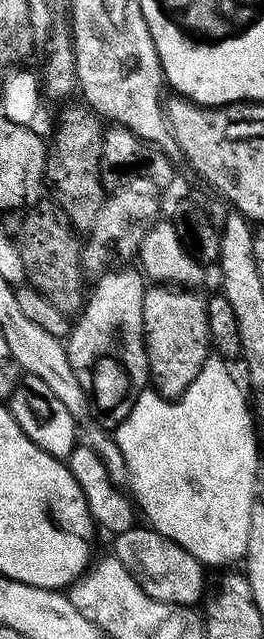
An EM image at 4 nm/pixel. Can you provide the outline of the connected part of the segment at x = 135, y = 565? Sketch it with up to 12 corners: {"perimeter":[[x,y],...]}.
{"perimeter":[[148,526],[113,537],[112,554],[150,597],[203,599],[203,563]]}

